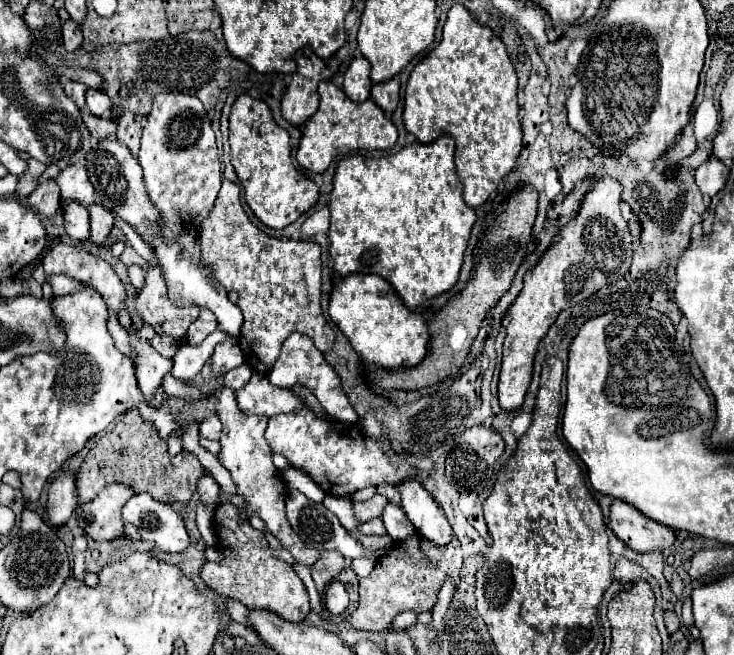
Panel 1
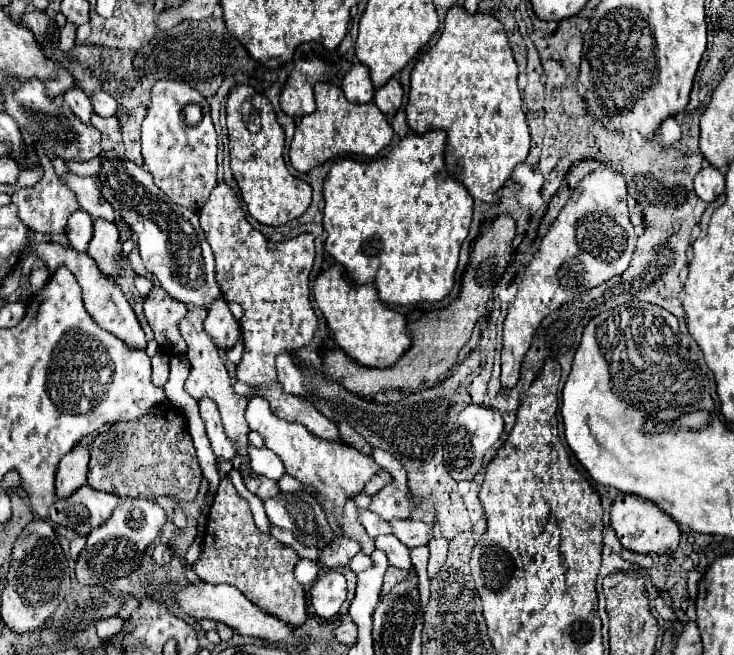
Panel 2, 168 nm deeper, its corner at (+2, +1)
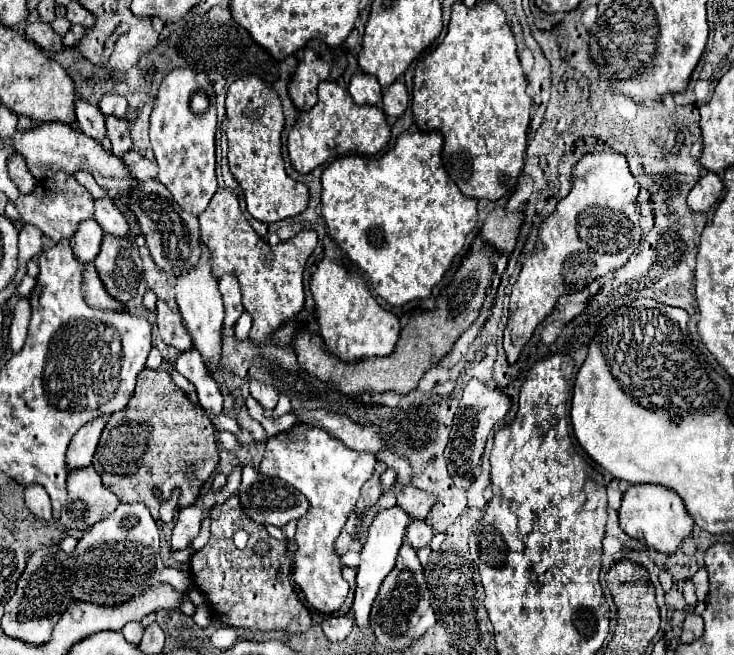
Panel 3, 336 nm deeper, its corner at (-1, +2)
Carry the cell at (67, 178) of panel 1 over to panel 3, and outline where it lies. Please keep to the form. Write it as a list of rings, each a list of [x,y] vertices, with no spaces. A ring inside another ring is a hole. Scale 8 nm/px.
[[[111,198],[95,200],[95,220],[103,228],[103,232],[109,236],[115,236],[115,238],[127,238],[129,236],[127,218],[115,208]]]

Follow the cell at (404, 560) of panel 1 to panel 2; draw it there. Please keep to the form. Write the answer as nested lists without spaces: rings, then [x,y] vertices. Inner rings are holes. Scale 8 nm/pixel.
[[[388,567],[388,571],[386,571],[386,575],[384,575],[384,585],[382,585],[382,593],[380,593],[380,601],[392,591],[392,587],[394,585],[398,585],[398,583],[402,583],[402,581],[406,581],[406,577],[408,579],[414,579],[416,577],[416,571],[412,569],[412,571],[402,571],[402,569],[396,569],[396,567]]]

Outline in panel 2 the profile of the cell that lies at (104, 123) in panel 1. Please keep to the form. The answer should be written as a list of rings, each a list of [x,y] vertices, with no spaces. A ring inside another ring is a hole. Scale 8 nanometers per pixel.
[[[92,115],[90,123],[102,133],[102,151],[112,151],[122,143],[122,139],[120,139],[120,123],[118,123],[116,117],[102,119],[98,115]]]

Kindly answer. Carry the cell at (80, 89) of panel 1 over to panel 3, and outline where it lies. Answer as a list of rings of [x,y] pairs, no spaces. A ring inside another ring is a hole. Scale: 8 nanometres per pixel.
[[[77,100],[75,102],[75,108],[77,108],[77,122],[79,122],[79,130],[101,142],[105,138],[105,116],[101,114],[101,110],[85,100]]]

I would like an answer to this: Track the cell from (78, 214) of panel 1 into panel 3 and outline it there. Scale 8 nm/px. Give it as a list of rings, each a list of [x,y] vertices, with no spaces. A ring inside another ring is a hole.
[[[85,220],[79,226],[79,232],[71,238],[71,248],[75,258],[81,264],[89,264],[95,260],[95,256],[101,250],[101,240],[103,240],[103,230],[95,220]]]

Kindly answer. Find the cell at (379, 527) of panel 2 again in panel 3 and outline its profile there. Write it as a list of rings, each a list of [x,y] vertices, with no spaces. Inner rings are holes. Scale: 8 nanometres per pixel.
[[[393,506],[393,508],[387,508],[387,510],[381,510],[371,528],[369,528],[369,538],[361,550],[361,562],[359,562],[359,568],[357,568],[357,588],[355,588],[355,600],[353,600],[353,612],[355,612],[355,620],[361,628],[367,628],[369,626],[369,612],[371,612],[371,604],[379,592],[379,586],[383,582],[383,578],[391,572],[391,568],[395,566],[395,558],[397,558],[397,552],[403,544],[403,536],[405,536],[405,530],[407,530],[407,524],[411,522],[413,518],[403,512],[401,506]]]

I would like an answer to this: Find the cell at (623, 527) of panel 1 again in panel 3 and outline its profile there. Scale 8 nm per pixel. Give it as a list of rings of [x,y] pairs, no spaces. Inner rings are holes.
[[[635,484],[629,486],[623,494],[623,502],[619,508],[619,524],[631,538],[645,540],[647,546],[653,546],[657,552],[675,554],[681,540],[691,534],[695,522],[687,512],[681,496],[671,488],[659,484]]]

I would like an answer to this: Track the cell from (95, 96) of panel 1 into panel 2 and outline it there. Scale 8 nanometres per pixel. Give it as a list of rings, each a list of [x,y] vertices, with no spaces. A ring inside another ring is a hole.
[[[96,91],[92,93],[92,107],[94,107],[94,113],[100,115],[100,117],[112,117],[116,113],[116,107],[118,103],[104,91]]]

